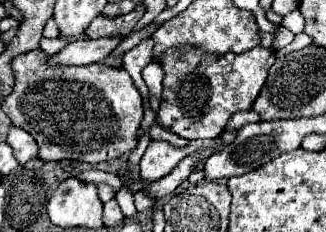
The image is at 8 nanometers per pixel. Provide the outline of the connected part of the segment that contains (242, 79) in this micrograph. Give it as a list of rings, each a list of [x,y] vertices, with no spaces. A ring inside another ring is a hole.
[[[190,47],[166,51],[159,61],[165,74],[158,121],[184,139],[214,139],[224,131],[226,121],[234,113],[250,109],[274,61],[274,51],[264,47],[254,47],[246,53],[228,53],[224,57],[212,57]],[[176,51],[181,53],[179,58],[174,56]]]

